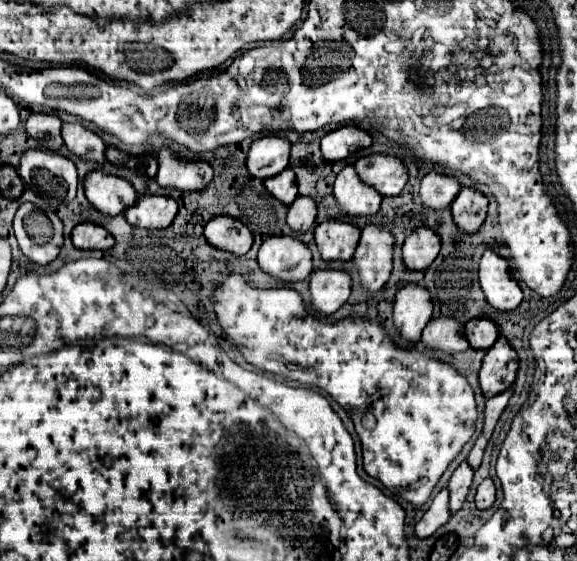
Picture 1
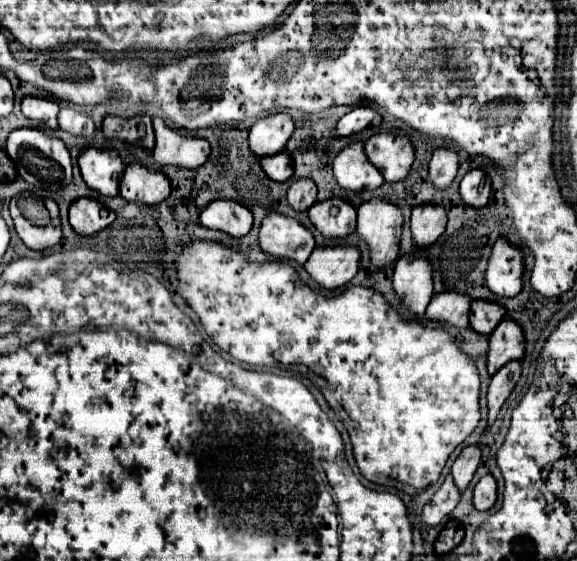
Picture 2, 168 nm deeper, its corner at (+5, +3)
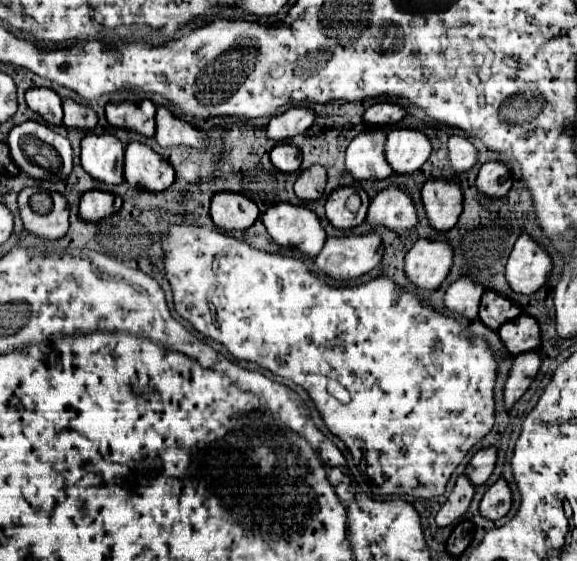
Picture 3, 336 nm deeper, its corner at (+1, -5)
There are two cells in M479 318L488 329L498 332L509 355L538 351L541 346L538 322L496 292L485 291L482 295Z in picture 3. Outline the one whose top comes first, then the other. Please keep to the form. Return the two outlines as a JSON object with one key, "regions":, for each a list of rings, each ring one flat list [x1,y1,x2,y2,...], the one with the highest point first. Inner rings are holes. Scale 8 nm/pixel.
{"regions":[[[485,291,481,297,479,318,492,331,497,332,504,323,516,319,522,312,520,306,496,292]],[[524,312,516,319,504,323,497,332,509,355,538,351,541,346,538,322]]]}

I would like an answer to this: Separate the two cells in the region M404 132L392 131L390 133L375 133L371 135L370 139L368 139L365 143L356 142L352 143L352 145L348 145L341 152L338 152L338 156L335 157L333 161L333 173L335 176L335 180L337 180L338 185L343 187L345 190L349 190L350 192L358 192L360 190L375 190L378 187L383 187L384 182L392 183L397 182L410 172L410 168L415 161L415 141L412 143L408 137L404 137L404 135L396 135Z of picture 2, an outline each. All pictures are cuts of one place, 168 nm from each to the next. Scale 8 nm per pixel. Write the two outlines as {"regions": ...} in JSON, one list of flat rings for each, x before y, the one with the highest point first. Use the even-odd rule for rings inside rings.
{"regions":[[[404,132,375,133,365,142,366,156,388,183,404,179,415,161,416,143,396,135,401,133]],[[365,143,348,145,333,161,333,173,338,185,350,192,375,190,385,182,381,171,366,156]]]}

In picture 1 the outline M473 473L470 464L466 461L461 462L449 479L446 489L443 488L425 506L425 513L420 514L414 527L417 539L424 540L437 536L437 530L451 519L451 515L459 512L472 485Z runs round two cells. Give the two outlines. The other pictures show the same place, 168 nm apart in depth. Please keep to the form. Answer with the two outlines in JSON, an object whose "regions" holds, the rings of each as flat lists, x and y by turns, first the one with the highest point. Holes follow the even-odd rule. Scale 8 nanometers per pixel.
{"regions":[[[466,461,461,462,461,465,457,467,453,476,449,479,449,484,446,487,449,492,449,513,455,515,462,508,463,503,466,500,469,492,469,487,472,485,473,469,470,468,470,464]],[[443,488,439,494,425,506,425,513,420,514,414,527,414,534,417,539,424,540,428,539,428,537,437,536,437,530,451,519,448,503,449,492]]]}

